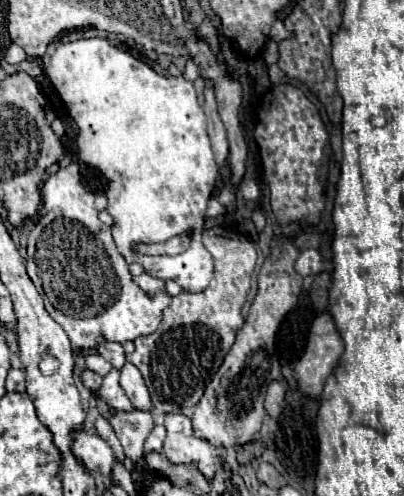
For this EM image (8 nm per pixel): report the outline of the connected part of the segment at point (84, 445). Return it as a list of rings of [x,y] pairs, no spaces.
[[[75,430],[71,434],[71,438],[73,438],[71,452],[87,470],[99,472],[103,476],[111,474],[115,458],[113,458],[113,450],[107,446],[107,442],[103,442],[97,434],[89,434],[85,430]]]

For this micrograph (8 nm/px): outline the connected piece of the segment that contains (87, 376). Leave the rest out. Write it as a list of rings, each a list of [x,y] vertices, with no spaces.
[[[83,370],[81,380],[83,380],[83,384],[85,384],[91,392],[97,392],[99,386],[101,386],[101,376],[95,374],[95,372],[91,372],[91,370]]]

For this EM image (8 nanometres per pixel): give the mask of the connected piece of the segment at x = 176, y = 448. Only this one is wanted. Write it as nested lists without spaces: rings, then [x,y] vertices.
[[[175,412],[165,416],[165,428],[167,428],[167,438],[163,444],[163,454],[173,462],[173,464],[195,464],[207,480],[215,476],[215,448],[193,434],[193,424],[191,418]]]

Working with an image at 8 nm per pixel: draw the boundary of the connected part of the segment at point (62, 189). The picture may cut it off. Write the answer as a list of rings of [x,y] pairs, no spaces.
[[[71,162],[69,166],[61,168],[57,174],[49,176],[43,186],[43,206],[39,210],[39,222],[29,232],[27,244],[27,274],[43,294],[47,312],[67,332],[75,350],[93,350],[99,334],[119,344],[135,340],[137,336],[153,334],[159,326],[163,310],[171,304],[171,296],[165,290],[157,296],[147,296],[133,282],[129,264],[117,252],[117,246],[111,238],[111,228],[97,218],[93,202],[95,196],[81,182],[79,164]]]

